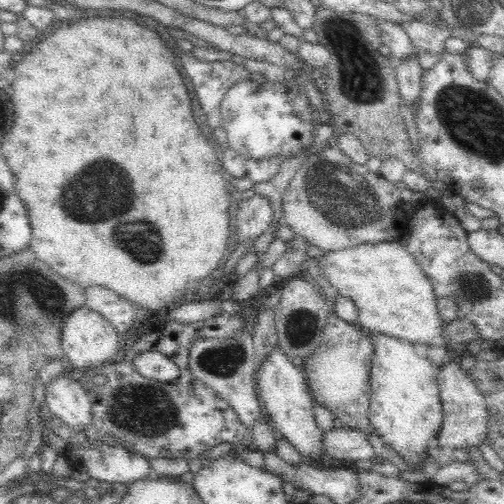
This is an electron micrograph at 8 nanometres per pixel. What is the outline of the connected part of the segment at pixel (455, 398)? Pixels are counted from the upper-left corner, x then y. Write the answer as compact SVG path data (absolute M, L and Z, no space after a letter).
M447 358L446 363L437 369L439 380L440 400L443 410L441 427L437 432L435 446L439 448L463 448L468 451L472 446L479 447L488 438L488 415L486 415L486 401L476 384L470 379L469 372L462 370L462 367L451 359Z

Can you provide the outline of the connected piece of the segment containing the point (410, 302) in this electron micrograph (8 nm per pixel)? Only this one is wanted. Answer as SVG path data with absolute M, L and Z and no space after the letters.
M370 242L358 247L331 251L316 258L325 280L338 295L350 298L358 308L357 326L368 333L382 333L410 343L443 345L452 350L452 344L441 342L445 321L437 310L437 297L424 270L406 251L394 242Z

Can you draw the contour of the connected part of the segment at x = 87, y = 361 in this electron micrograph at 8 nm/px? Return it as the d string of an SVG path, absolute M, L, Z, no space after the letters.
M88 306L74 310L66 316L62 324L61 347L64 351L64 359L69 369L77 369L84 372L93 372L102 364L108 364L116 360L118 354L118 340L122 338L117 330L104 319L98 312L88 309Z

